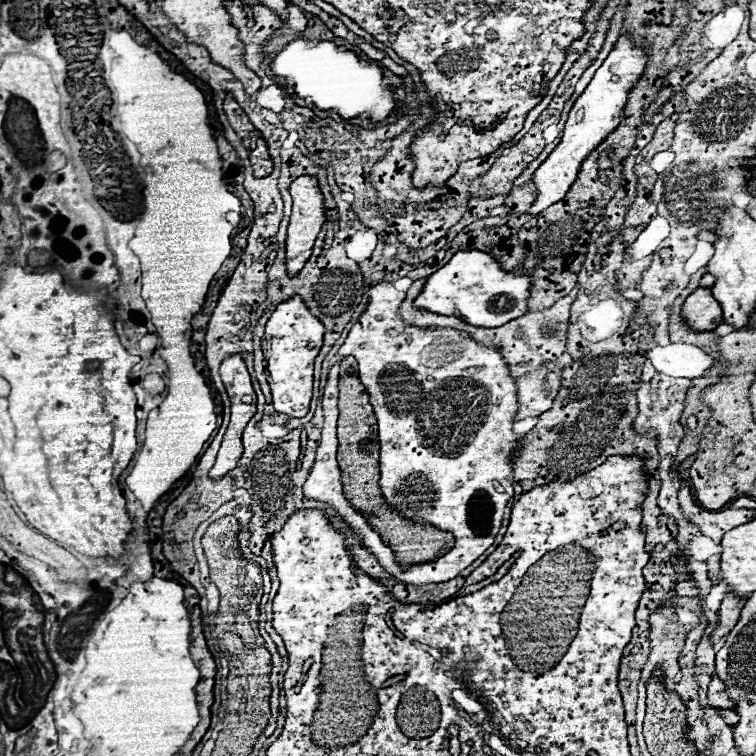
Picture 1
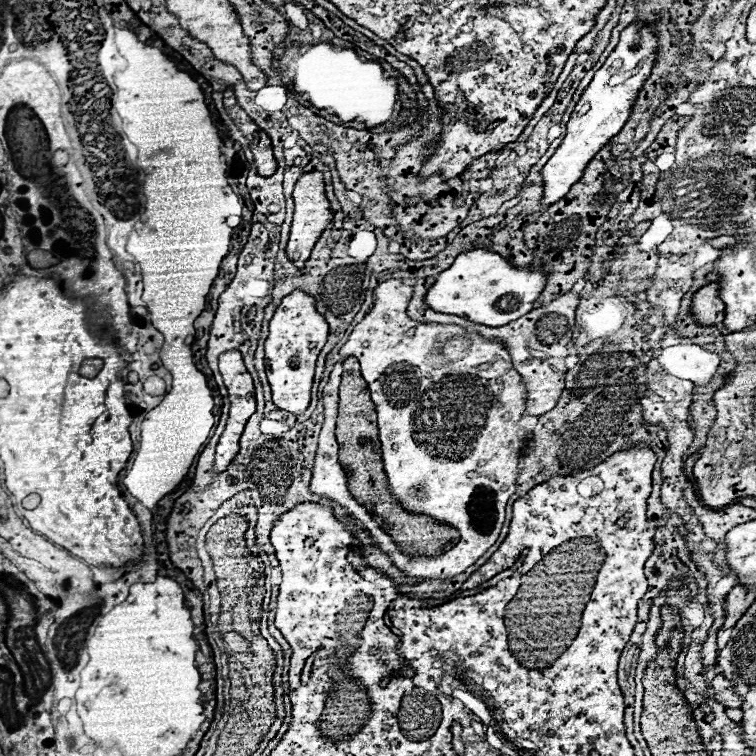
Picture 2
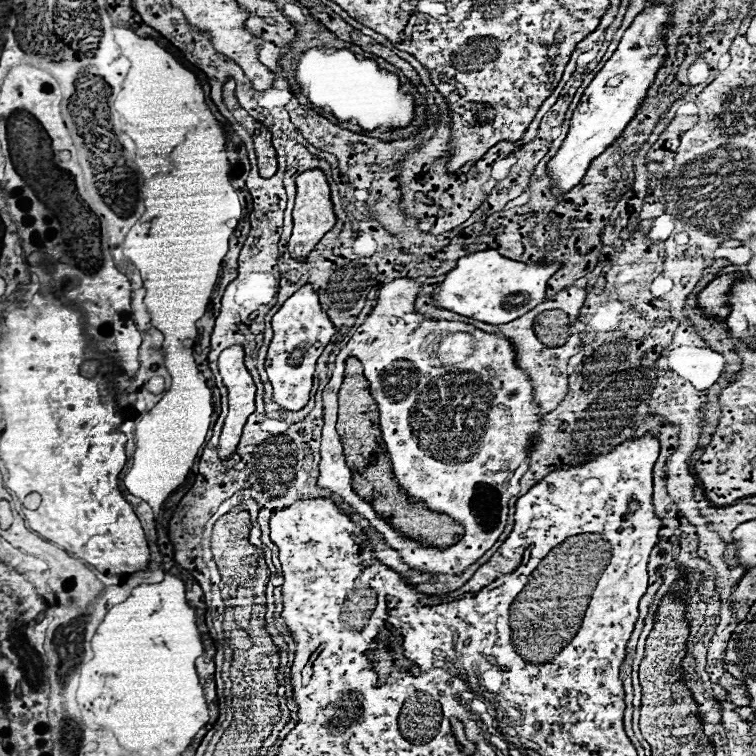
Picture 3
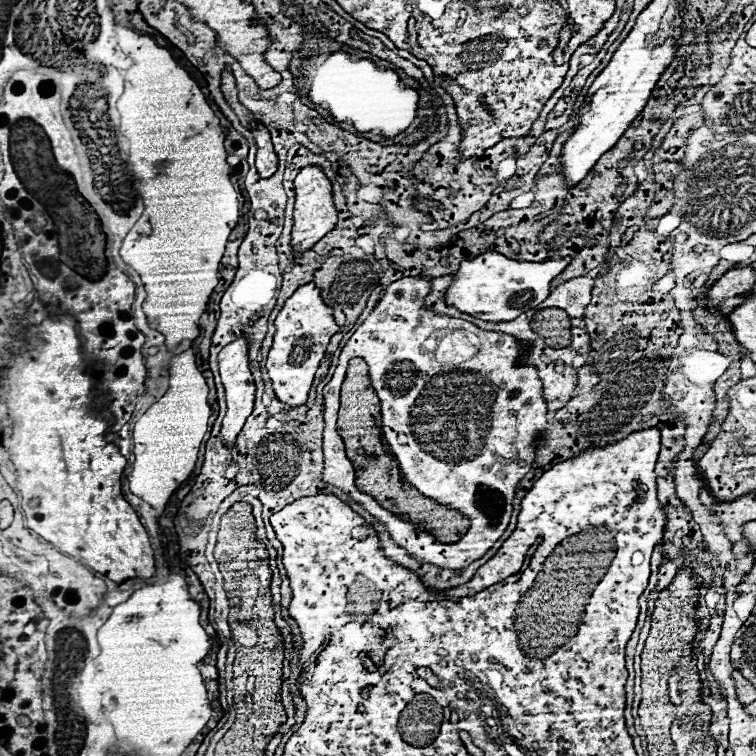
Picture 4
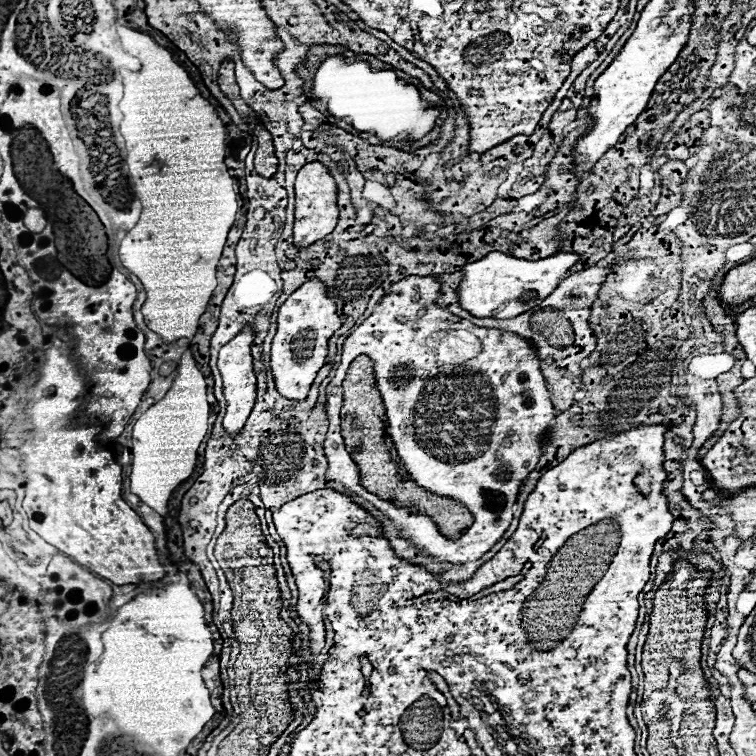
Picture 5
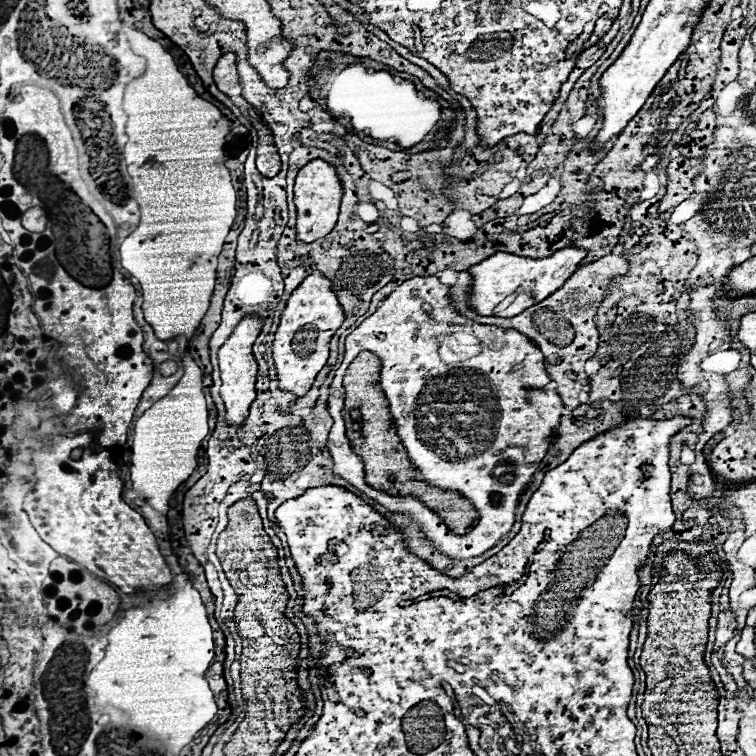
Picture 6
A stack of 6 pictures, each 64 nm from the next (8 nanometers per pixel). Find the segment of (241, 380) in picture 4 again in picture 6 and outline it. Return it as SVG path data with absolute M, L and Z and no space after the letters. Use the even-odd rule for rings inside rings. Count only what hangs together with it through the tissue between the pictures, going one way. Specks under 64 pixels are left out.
M246 316L238 328L234 330L234 334L224 342L224 346L218 350L218 360L220 360L220 376L222 376L222 388L220 388L220 396L226 404L226 422L228 426L240 426L244 424L244 420L248 418L248 408L256 398L256 360L252 356L252 344L258 338L262 328L262 320L258 316Z

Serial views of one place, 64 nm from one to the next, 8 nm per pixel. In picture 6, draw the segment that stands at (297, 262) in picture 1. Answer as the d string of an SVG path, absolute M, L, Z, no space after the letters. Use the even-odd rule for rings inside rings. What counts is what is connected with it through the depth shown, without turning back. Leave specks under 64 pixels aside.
M316 158L316 160L310 160L306 166L302 166L296 176L296 184L294 184L294 202L296 202L296 210L298 210L296 240L310 244L310 242L330 234L338 220L340 200L342 200L342 184L340 184L340 178L336 176L336 170L332 164Z

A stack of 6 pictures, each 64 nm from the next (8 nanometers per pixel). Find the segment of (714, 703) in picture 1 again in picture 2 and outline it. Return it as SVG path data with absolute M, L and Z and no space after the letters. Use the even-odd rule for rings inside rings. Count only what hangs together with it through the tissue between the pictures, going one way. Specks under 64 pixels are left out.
M720 674L712 680L710 686L712 686L712 700L714 702L720 702L728 708L740 708L742 706L742 700L740 700L740 696L736 696L734 686L726 678L722 678Z

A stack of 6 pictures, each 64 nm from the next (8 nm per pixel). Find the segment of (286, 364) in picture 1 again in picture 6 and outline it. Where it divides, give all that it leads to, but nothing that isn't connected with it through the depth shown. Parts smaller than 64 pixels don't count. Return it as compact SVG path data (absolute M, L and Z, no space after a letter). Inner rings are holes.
M312 272L288 298L272 342L272 356L280 390L292 392L294 396L304 396L310 390L316 374L328 360L328 342L342 326L342 322L344 312L336 294L332 292L330 280L320 272Z

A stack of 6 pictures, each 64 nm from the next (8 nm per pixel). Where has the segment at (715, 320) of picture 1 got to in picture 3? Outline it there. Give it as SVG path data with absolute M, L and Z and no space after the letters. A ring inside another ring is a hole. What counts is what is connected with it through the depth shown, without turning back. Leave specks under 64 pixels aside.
M736 274L718 276L698 294L698 306L706 318L716 318L720 322L728 316L728 292L736 278Z

